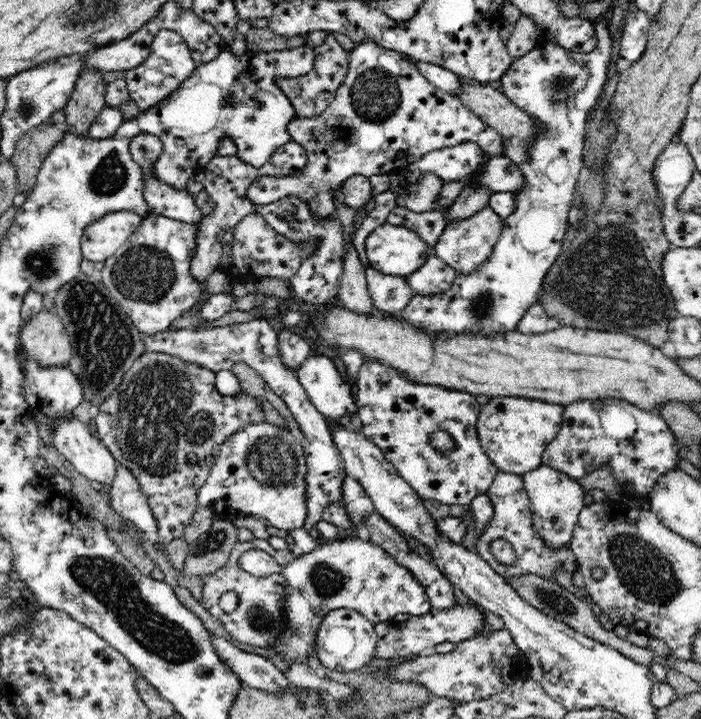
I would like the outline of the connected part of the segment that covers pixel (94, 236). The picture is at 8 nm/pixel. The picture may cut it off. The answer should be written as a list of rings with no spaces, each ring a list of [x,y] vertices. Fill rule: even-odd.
[[[112,211],[88,225],[83,232],[81,251],[86,260],[105,262],[140,226],[142,215],[134,211]]]

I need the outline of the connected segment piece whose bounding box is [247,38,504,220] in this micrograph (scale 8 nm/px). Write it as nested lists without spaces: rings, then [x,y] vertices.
[[[371,40],[356,43],[349,52],[348,74],[344,83],[322,114],[314,118],[297,117],[291,120],[288,133],[294,142],[305,148],[307,163],[294,174],[264,175],[250,183],[248,198],[254,204],[266,205],[276,200],[288,200],[288,196],[299,198],[309,206],[316,217],[332,220],[336,216],[336,194],[340,194],[344,182],[355,175],[374,176],[390,174],[405,169],[410,163],[420,160],[428,151],[456,146],[463,142],[474,142],[483,152],[497,156],[503,154],[503,136],[486,125],[470,107],[456,97],[435,88],[422,73],[408,63],[402,54],[381,48]]]

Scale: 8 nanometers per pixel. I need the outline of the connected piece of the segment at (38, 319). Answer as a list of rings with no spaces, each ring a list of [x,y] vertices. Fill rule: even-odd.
[[[44,309],[22,324],[19,340],[32,361],[42,369],[69,367],[73,354],[71,342],[53,310]]]

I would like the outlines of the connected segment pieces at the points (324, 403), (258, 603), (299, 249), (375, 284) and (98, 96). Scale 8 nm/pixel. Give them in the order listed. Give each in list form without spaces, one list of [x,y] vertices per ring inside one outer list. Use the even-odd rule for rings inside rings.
[[[320,353],[309,357],[296,374],[309,400],[329,424],[340,425],[346,414],[352,417],[358,413],[354,386],[342,378],[330,358]]]
[[[254,538],[248,542],[238,541],[234,545],[225,566],[222,566],[220,570],[206,577],[201,603],[213,617],[216,617],[220,621],[220,624],[224,625],[224,629],[234,639],[246,644],[252,644],[252,646],[263,647],[264,645],[271,645],[281,631],[275,628],[276,626],[280,626],[280,611],[283,605],[284,587],[287,584],[285,576],[282,573],[274,573],[267,577],[258,577],[242,570],[239,566],[239,558],[244,552],[252,549],[267,552],[277,560],[281,568],[287,566],[296,556],[295,551],[290,551],[288,548],[284,550],[274,549],[270,545],[269,539]],[[230,590],[236,592],[239,601],[237,608],[232,613],[224,613],[218,605],[218,600],[220,600],[222,594]]]
[[[260,213],[244,216],[233,228],[234,240],[231,246],[233,260],[224,268],[230,280],[236,283],[255,281],[258,277],[281,278],[289,280],[298,272],[302,261],[309,257],[317,247],[317,242],[291,242],[280,236]]]
[[[370,266],[365,267],[368,293],[378,312],[396,316],[408,306],[416,294],[407,282],[407,277],[381,273]]]
[[[84,70],[80,74],[75,90],[63,108],[66,115],[65,132],[88,137],[88,130],[99,112],[106,107],[104,98],[106,84],[103,72]]]

